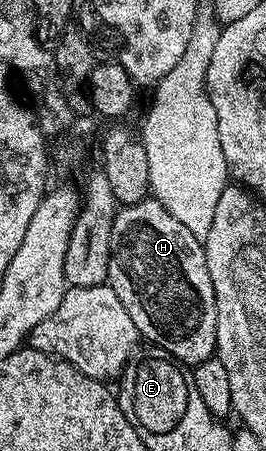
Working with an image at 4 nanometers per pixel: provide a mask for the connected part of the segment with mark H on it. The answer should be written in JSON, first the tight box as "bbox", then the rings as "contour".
{"bbox":[107,199,217,367],"contour":[[[148,199],[122,206],[116,212],[107,281],[111,289],[117,291],[117,299],[125,303],[125,311],[129,311],[129,319],[133,319],[144,342],[150,343],[183,367],[194,367],[216,356],[217,311],[203,241],[183,224],[177,223],[177,219],[165,211],[160,201]]]}

